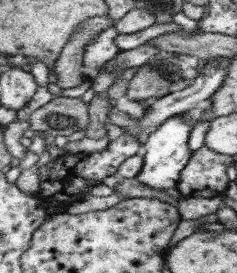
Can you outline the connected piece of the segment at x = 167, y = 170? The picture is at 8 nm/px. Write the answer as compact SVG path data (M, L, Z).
M171 115L165 119L153 132L150 133L145 142L141 145L142 163L141 170L137 172L137 182L149 185L153 189L173 189L179 181L179 173L187 163L191 153L187 138L192 129L193 123L186 124L183 115Z

